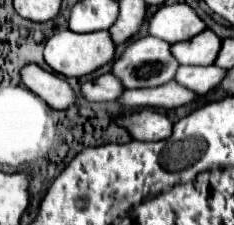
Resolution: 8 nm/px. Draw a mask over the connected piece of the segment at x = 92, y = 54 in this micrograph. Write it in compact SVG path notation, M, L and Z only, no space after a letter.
M57 30L45 44L45 62L63 76L81 78L91 74L103 64L113 60L115 44L109 32L89 32L77 34L71 30Z

